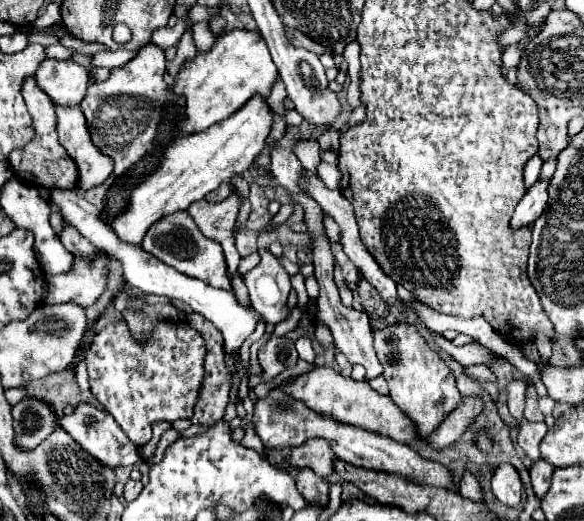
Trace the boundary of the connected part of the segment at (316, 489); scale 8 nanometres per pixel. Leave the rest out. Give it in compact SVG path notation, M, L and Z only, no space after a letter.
M298 469L296 487L306 501L314 501L314 503L324 501L324 505L328 503L328 481L318 477L312 469Z

